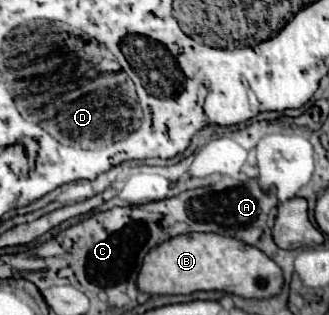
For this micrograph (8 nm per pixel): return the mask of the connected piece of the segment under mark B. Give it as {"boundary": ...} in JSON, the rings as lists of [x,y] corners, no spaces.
{"boundary":[[[191,232],[159,244],[145,256],[137,286],[145,294],[193,294],[197,290],[223,290],[243,298],[271,298],[283,288],[281,268],[259,248],[231,236]]]}

